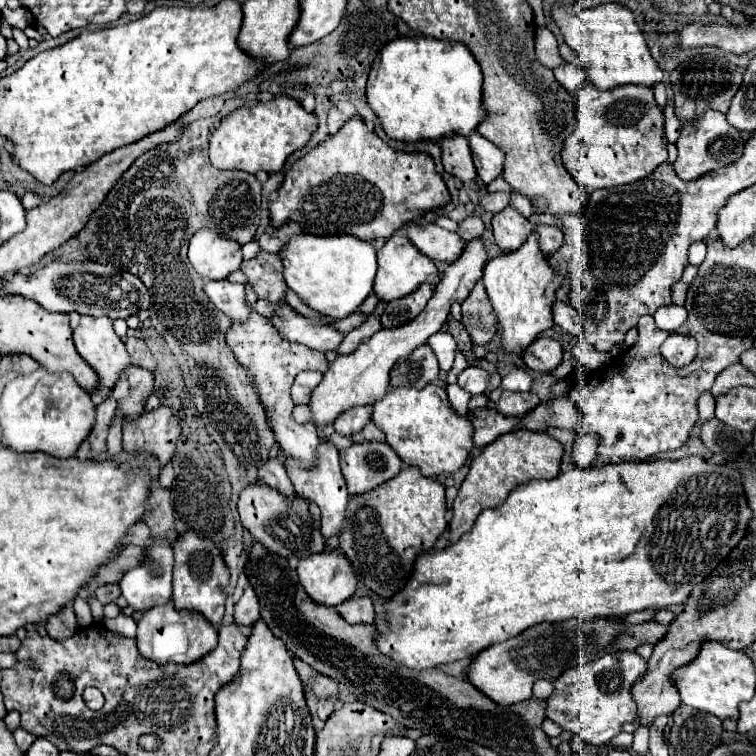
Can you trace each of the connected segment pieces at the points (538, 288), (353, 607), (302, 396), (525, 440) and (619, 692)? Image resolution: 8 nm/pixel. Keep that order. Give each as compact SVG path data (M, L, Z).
M535 232L529 234L529 238L525 240L525 244L521 244L519 250L489 260L483 268L483 284L497 316L497 326L501 332L501 348L507 354L523 356L529 344L543 330L553 326L551 304L555 300L555 290L561 286L561 276L557 276L549 268L547 258L537 246Z
M351 598L337 606L337 612L347 620L349 624L373 624L375 612L369 598Z
M317 370L299 372L299 376L295 376L295 382L291 386L291 400L293 400L293 404L309 404L311 392L321 382L321 378L323 378L323 374L317 372Z
M517 430L499 436L499 440L491 442L483 448L483 452L471 460L471 468L467 478L463 480L455 504L453 504L453 518L449 522L449 538L447 546L455 542L461 534L469 532L477 520L477 516L487 508L499 508L509 492L517 486L523 486L531 480L549 480L559 474L559 462L563 456L563 446L547 434Z
M609 652L591 664L571 668L555 680L555 690L547 700L547 718L563 730L579 734L593 746L607 744L621 732L621 724L637 720L637 704L633 704L631 686L645 674L647 660L637 652Z

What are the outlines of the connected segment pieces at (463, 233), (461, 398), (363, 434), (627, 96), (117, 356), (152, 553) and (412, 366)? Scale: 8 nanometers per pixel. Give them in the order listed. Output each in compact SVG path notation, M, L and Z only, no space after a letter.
M469 216L465 218L461 224L459 224L459 230L457 234L465 240L465 242L471 242L475 238L481 238L485 232L485 226L483 226L483 220L479 216Z
M457 384L447 386L447 396L449 396L449 404L451 408L459 414L459 416L467 416L467 392L463 388L459 388Z
M369 422L359 434L353 436L353 442L371 442L371 440L377 440L377 442L385 442L385 434L373 424Z
M585 84L577 94L577 124L573 134L563 144L563 164L567 172L585 188L611 188L637 182L649 176L659 164L667 162L667 140L665 140L665 120L649 88L621 86L611 92L601 92L591 84Z
M81 316L79 326L73 330L73 342L75 342L75 346L77 346L77 352L83 356L83 360L89 362L91 368L101 376L101 384L99 384L97 392L91 396L95 404L101 404L101 402L107 398L109 390L113 388L115 380L119 378L121 370L125 370L125 368L131 364L129 354L127 354L127 350L125 350L125 344L123 344L123 340L115 334L113 322L111 322L107 316L99 316L99 318L95 318L95 316Z
M157 540L147 548L143 564L125 572L123 580L119 582L121 596L137 612L145 612L153 606L169 602L173 594L171 568L173 550L165 544L165 540Z
M423 344L421 348L415 348L415 352L407 358L401 358L391 372L391 388L397 386L413 386L413 388L425 388L429 382L433 382L439 376L439 362L435 352Z

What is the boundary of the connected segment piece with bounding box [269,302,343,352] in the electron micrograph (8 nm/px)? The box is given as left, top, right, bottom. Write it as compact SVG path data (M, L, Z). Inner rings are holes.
M287 302L285 304L273 304L277 312L281 312L281 320L269 320L279 332L281 338L297 344L305 344L309 348L327 352L337 350L337 346L343 340L343 334L339 334L335 328L325 326L313 318L305 318L299 312L295 312Z

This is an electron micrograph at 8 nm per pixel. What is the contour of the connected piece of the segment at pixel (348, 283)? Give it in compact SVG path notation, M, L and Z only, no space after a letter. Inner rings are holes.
M301 234L291 238L283 252L283 276L287 286L313 310L331 316L347 318L363 300L373 292L373 280L377 272L377 256L371 242L363 242L355 236L311 236Z

